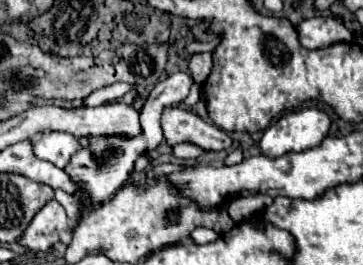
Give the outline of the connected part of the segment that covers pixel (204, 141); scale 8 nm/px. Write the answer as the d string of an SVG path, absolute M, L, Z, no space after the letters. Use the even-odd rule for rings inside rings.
M182 107L164 109L162 131L168 145L194 143L204 151L222 151L232 145L232 139L226 135L226 131Z

